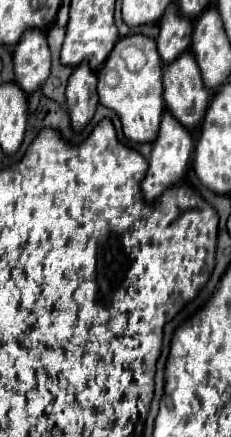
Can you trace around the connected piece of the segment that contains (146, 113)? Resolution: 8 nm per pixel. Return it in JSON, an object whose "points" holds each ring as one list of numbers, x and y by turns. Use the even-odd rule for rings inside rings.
{"points":[[145,35,121,37,117,41,117,45,113,47,113,51,111,51,109,59,105,61,105,65,97,71,97,77,99,77,99,103,113,109,119,115,121,125,123,125,123,133,131,141,137,141,137,143,149,141,151,143,153,135,157,135,157,123,161,121,161,111,165,109,161,75,163,75,163,63,161,63,161,57,157,55,157,45,151,37,145,37],[127,45,137,45,147,55,145,67,137,73,131,73,125,67,125,61,121,59,121,51]]}

